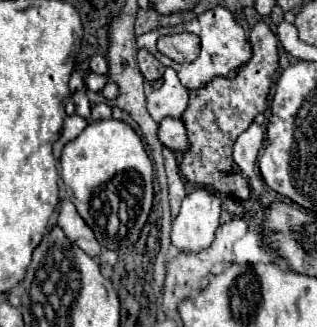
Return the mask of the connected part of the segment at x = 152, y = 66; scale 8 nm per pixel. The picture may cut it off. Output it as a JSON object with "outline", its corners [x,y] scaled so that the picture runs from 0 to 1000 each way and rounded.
{"outline":[[[435,156],[435,199],[442,199],[442,217],[448,217],[448,229],[464,251],[483,251],[511,235],[524,214],[524,205],[511,193],[498,193],[498,180],[479,174],[467,156]]]}

